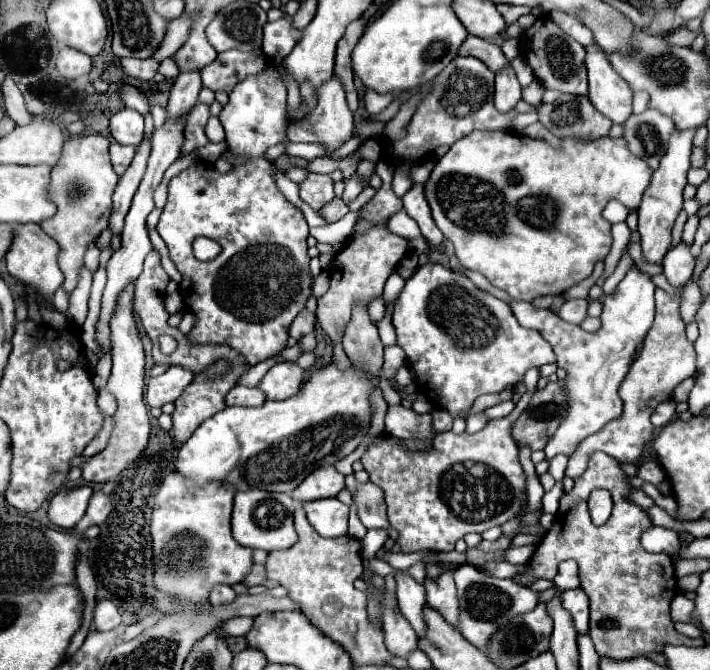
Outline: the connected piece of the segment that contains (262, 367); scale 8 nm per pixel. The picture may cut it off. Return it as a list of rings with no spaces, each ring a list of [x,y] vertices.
[[[275,355],[275,357],[271,357],[271,359],[265,359],[265,361],[253,365],[253,367],[251,367],[243,377],[241,377],[241,385],[257,387],[257,385],[261,383],[261,379],[263,379],[263,373],[267,373],[275,363],[281,363],[281,361],[283,361],[283,357]]]

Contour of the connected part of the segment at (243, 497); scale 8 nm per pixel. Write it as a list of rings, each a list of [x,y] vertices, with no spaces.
[[[253,489],[247,493],[237,493],[235,495],[235,505],[233,505],[233,539],[251,549],[265,549],[265,551],[275,551],[275,549],[289,549],[297,543],[297,533],[293,527],[293,513],[295,513],[295,501],[287,493],[271,493],[271,521],[255,521],[255,509],[261,503],[267,503],[269,493],[261,489]]]

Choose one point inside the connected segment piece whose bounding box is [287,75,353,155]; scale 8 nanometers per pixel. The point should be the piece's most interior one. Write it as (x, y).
(331, 123)

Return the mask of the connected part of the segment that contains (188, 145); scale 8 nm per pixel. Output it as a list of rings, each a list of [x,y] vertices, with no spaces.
[[[197,103],[191,109],[191,115],[187,115],[185,121],[185,143],[183,143],[183,153],[191,153],[197,147],[207,145],[207,137],[205,137],[205,125],[209,119],[209,105],[205,103]]]

